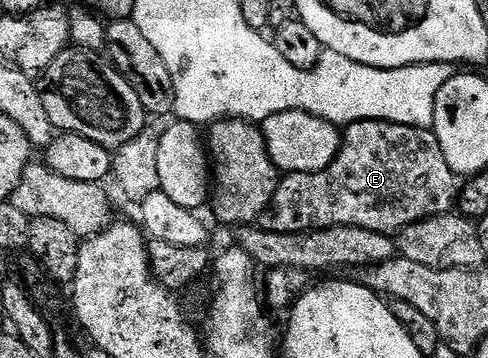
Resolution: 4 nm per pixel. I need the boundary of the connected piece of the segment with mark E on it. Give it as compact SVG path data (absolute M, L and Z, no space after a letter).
M364 119L361 123L350 123L343 128L340 152L328 168L322 169L321 172L285 174L274 193L271 205L261 213L258 225L270 233L302 233L303 231L317 231L318 229L330 229L331 227L357 227L358 229L370 229L374 233L395 236L406 225L414 225L418 221L429 219L435 215L449 214L457 206L457 203L458 176L450 169L450 165L446 165L446 156L442 154L442 145L438 141L435 131L427 127L387 123L384 119Z

